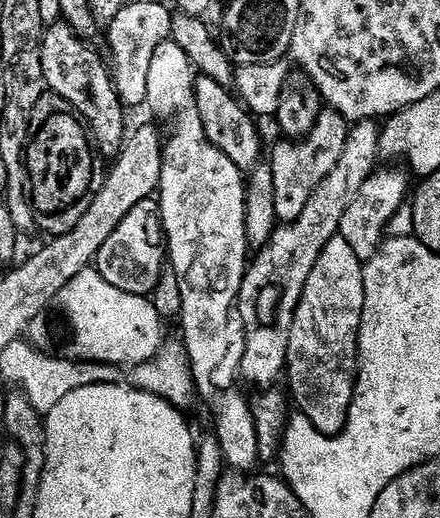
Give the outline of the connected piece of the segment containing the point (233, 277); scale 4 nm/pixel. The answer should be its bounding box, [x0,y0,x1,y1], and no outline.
[146,39,260,475]

